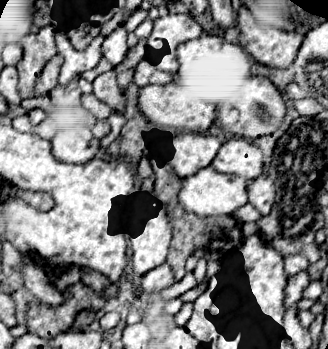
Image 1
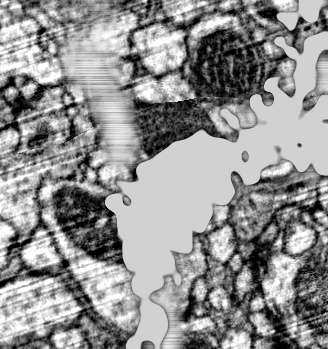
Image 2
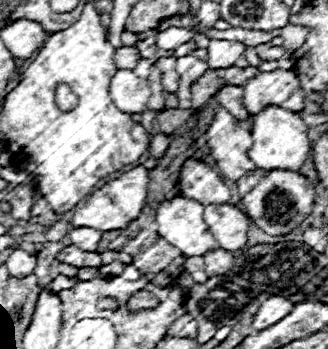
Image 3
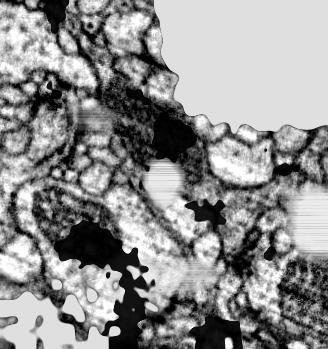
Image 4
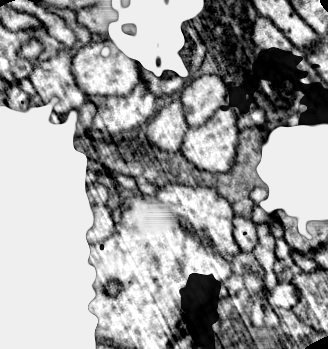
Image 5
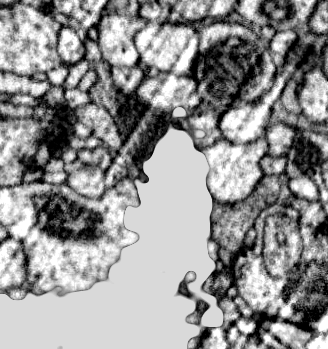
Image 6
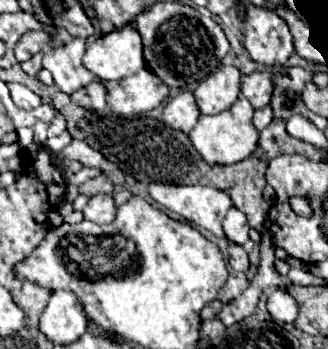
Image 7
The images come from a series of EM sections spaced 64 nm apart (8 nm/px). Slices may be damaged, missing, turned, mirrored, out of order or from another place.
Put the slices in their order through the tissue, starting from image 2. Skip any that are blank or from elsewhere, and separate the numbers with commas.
2, 4, 7, 6, 5, 3, 1

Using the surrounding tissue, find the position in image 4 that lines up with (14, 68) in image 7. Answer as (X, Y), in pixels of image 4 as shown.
(73, 15)

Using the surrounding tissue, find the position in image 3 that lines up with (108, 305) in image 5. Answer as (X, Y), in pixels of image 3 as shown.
(50, 90)

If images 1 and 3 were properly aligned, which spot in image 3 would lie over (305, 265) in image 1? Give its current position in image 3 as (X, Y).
(190, 339)

